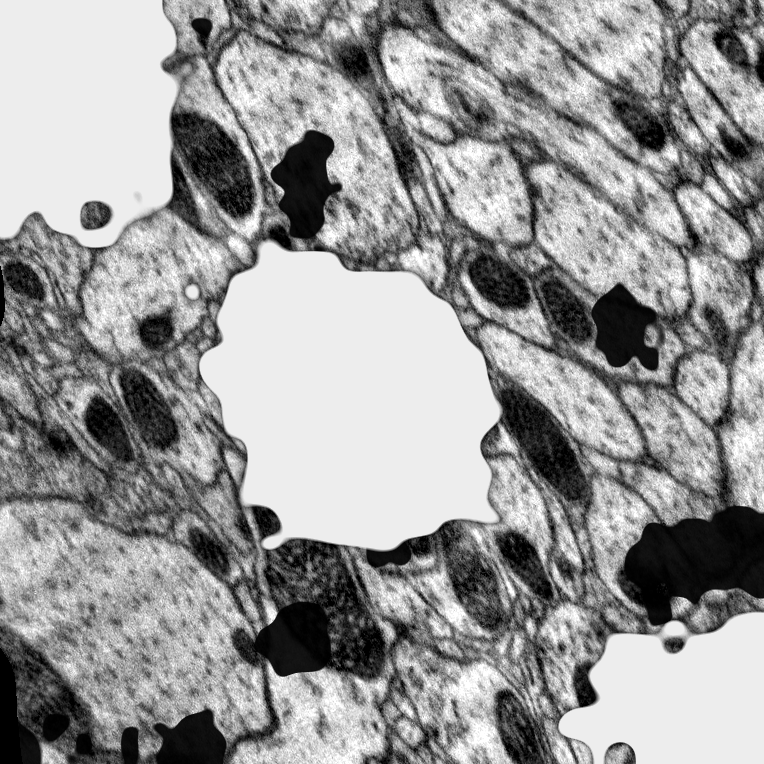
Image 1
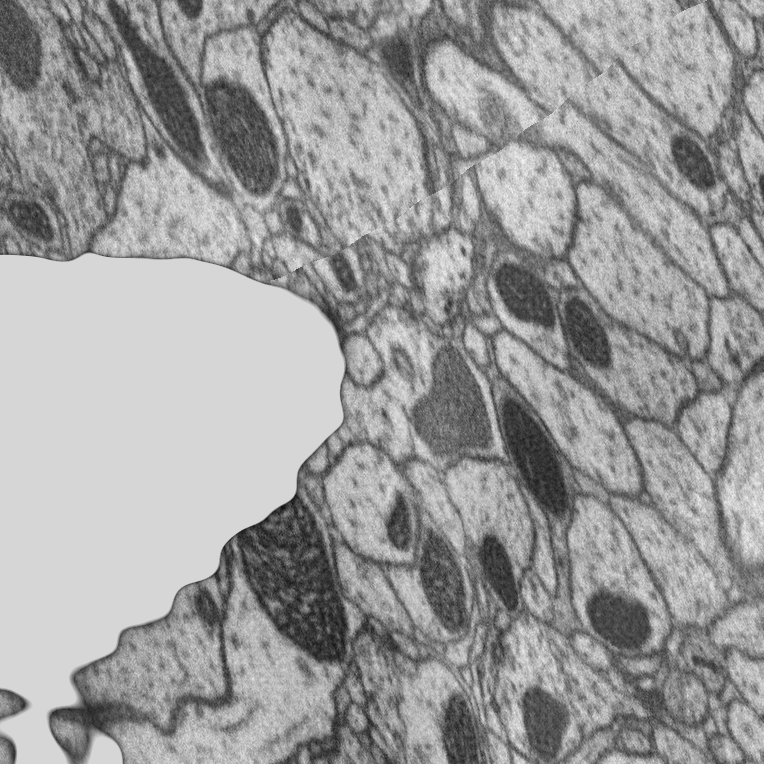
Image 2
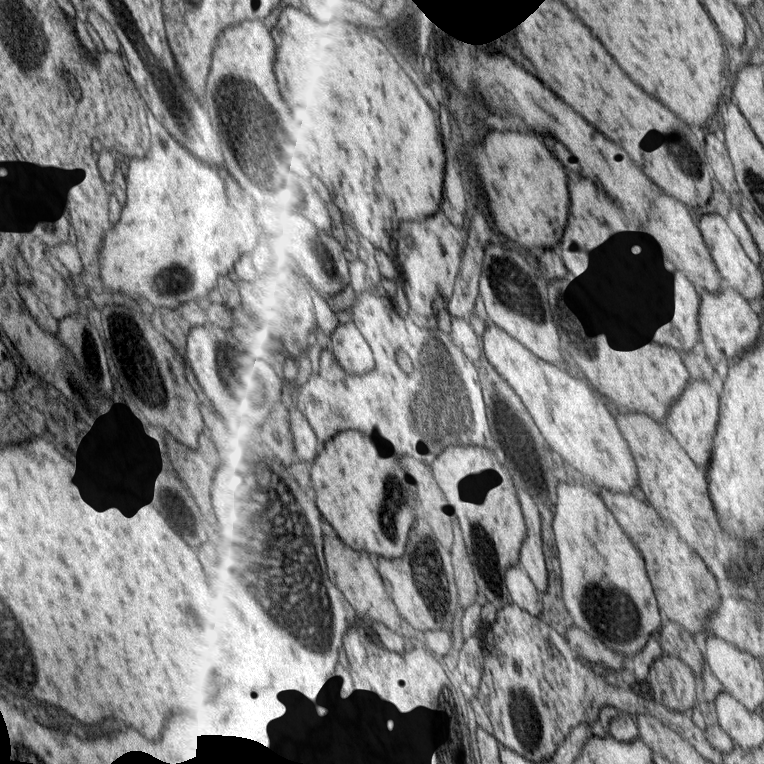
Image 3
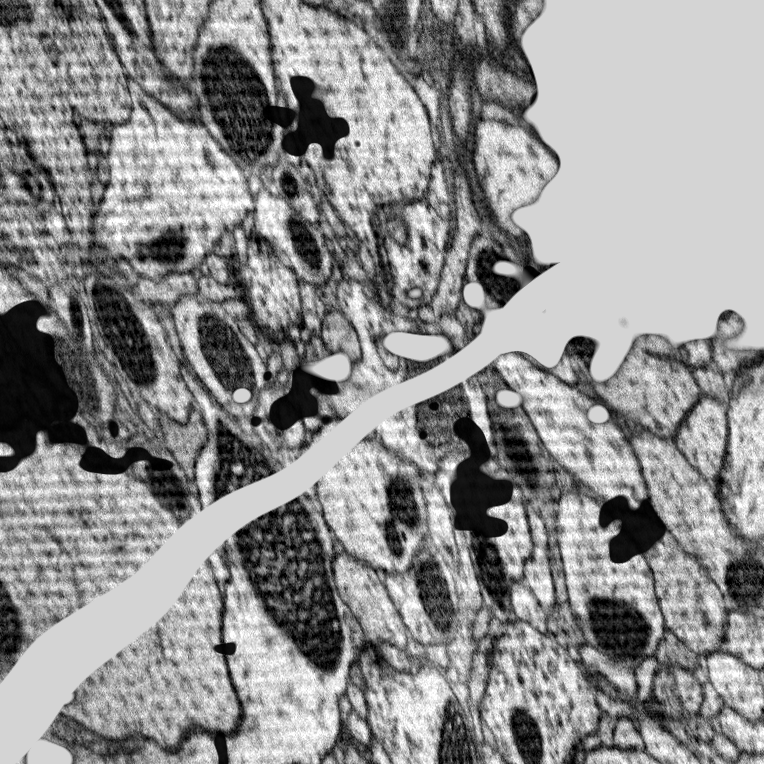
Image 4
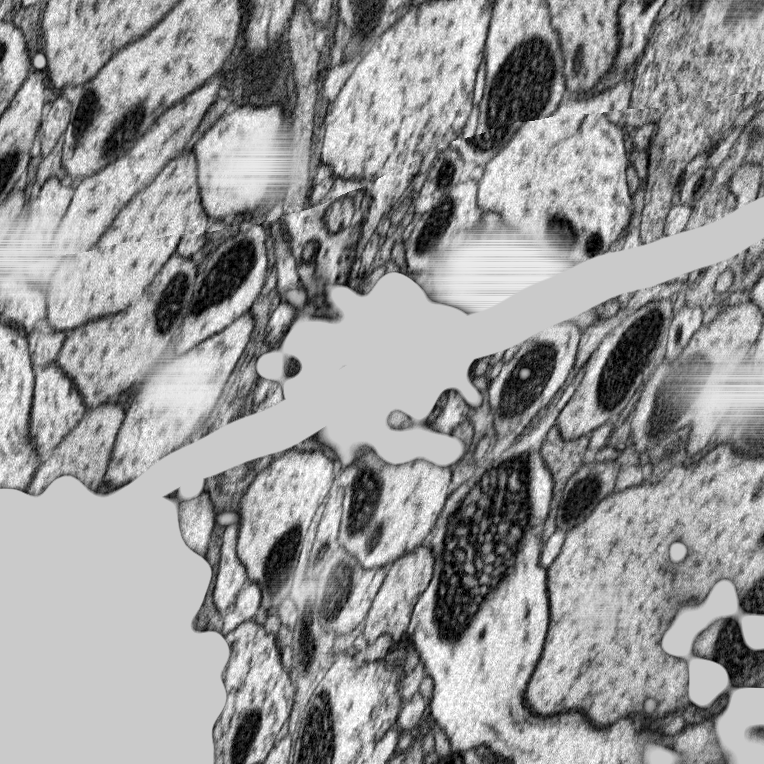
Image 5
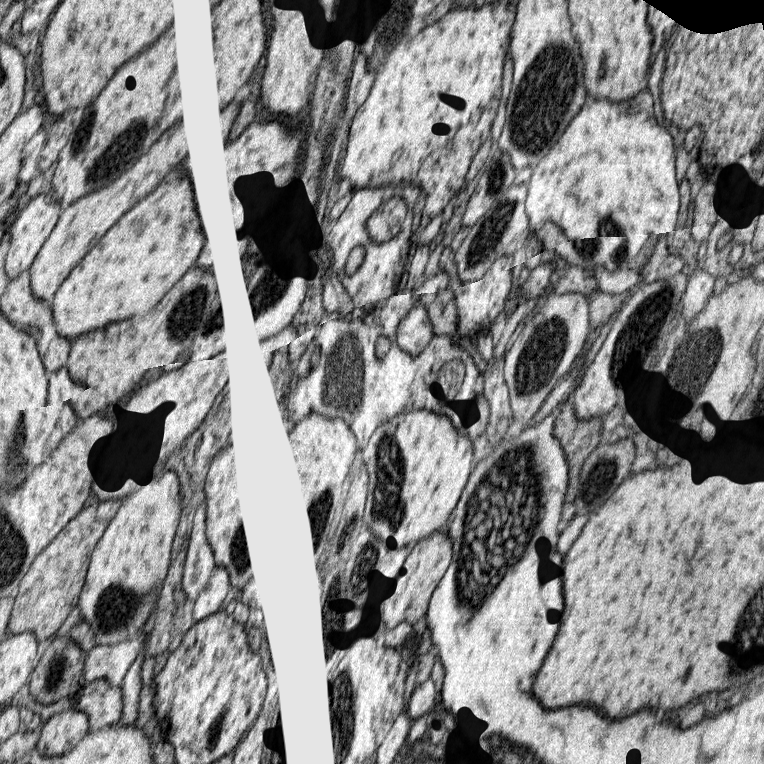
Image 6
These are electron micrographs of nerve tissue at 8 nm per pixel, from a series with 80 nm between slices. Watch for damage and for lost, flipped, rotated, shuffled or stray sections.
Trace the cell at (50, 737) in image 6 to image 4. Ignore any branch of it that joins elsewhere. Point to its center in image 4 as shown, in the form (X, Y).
(667, 751)

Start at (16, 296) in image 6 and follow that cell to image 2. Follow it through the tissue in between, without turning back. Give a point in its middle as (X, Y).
(739, 338)

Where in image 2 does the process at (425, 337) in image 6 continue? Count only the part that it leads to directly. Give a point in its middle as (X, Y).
(360, 357)

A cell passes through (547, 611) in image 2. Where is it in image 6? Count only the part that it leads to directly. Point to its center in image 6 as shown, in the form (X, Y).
(213, 597)

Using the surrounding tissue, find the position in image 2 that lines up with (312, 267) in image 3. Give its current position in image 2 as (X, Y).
(322, 269)

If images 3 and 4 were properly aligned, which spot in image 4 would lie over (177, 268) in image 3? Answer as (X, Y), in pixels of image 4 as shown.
(167, 246)

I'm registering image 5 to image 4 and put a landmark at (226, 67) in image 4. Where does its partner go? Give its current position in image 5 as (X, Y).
(531, 65)

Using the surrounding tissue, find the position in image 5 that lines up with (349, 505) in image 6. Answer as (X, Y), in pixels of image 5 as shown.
(325, 523)

